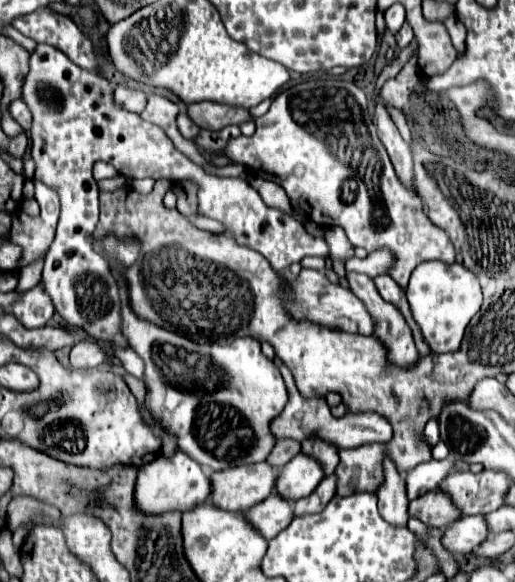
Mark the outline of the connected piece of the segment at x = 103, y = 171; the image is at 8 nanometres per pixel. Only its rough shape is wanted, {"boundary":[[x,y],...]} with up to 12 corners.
{"boundary":[[98,161],[93,166],[96,181],[118,175],[112,165]]}

